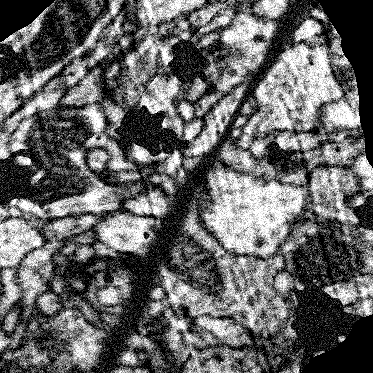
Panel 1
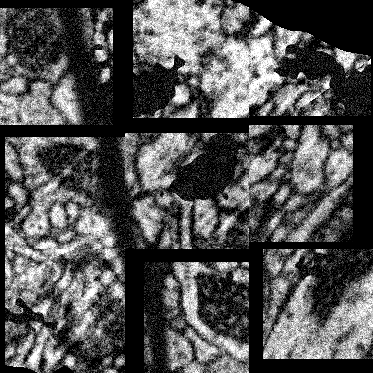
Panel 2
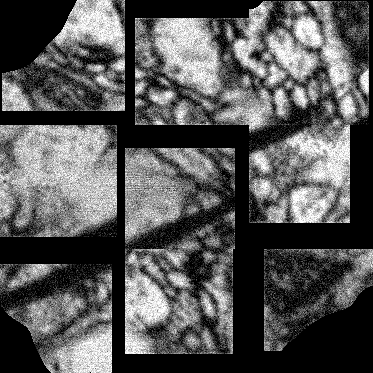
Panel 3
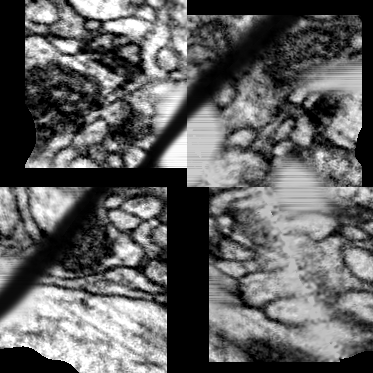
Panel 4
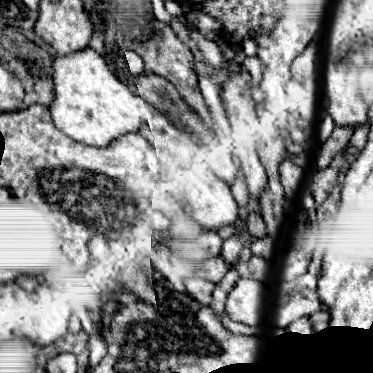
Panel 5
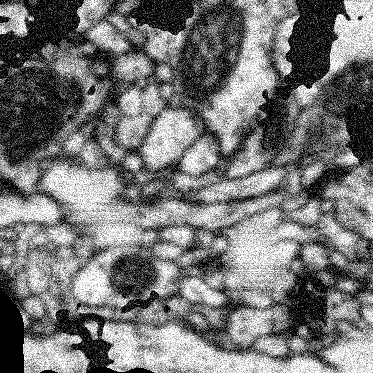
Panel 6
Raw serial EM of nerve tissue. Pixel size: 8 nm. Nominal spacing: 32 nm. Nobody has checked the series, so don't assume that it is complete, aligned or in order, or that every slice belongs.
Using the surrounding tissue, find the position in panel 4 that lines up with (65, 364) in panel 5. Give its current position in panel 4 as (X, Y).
(47, 13)

